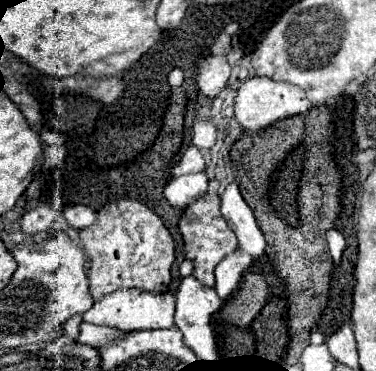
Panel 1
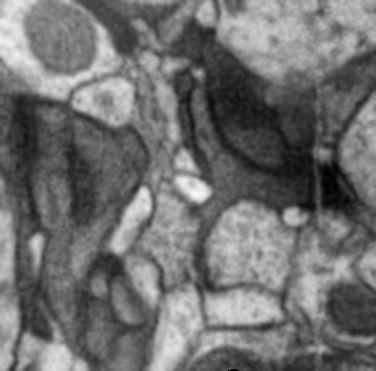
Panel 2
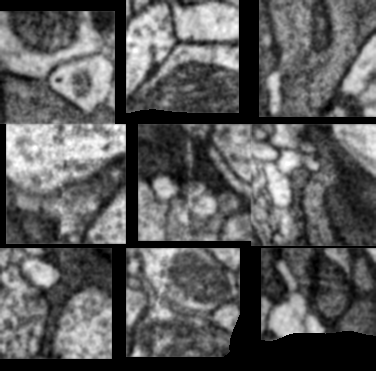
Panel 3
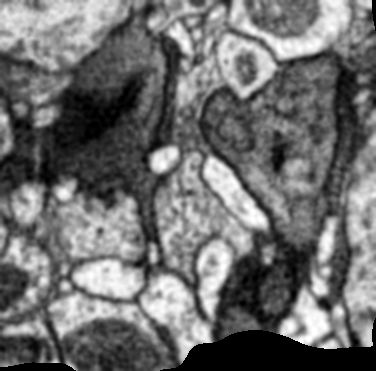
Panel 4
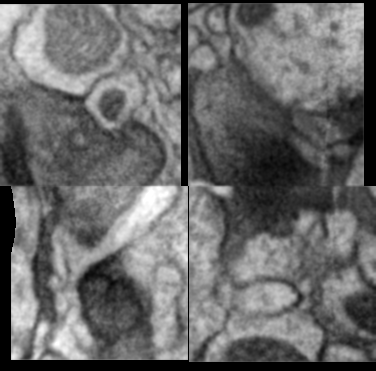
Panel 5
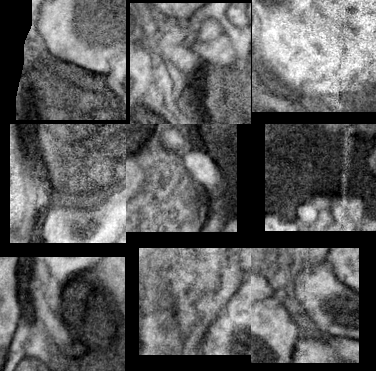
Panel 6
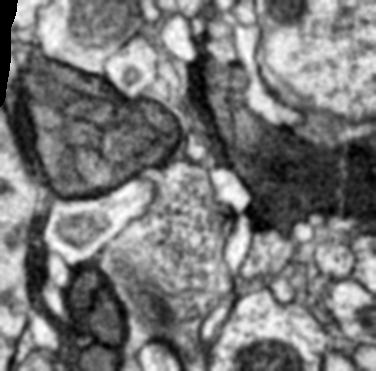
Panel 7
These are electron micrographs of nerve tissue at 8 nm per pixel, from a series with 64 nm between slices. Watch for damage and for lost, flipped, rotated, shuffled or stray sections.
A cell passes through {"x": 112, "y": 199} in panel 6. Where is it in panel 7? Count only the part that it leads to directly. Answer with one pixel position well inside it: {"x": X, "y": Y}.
{"x": 78, "y": 230}

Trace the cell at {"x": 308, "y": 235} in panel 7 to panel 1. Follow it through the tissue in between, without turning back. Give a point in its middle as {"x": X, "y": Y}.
{"x": 78, "y": 216}

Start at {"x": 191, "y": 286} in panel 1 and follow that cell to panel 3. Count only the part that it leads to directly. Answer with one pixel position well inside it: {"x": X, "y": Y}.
{"x": 149, "y": 38}

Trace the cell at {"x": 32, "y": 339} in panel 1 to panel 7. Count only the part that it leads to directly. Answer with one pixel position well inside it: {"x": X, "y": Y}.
{"x": 365, "y": 320}

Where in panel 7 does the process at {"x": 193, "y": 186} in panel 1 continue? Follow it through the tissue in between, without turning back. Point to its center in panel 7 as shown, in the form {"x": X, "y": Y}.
{"x": 228, "y": 189}

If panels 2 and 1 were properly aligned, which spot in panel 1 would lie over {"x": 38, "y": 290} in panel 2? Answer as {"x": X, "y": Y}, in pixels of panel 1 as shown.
{"x": 337, "y": 290}

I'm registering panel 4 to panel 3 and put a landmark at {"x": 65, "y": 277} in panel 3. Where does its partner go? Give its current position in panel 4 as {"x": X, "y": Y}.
{"x": 142, "y": 162}

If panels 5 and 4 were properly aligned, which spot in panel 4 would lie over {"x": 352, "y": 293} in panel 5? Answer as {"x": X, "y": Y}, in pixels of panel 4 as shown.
{"x": 17, "y": 270}

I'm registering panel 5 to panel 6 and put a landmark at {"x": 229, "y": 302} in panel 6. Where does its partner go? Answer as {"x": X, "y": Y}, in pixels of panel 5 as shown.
{"x": 226, "y": 318}

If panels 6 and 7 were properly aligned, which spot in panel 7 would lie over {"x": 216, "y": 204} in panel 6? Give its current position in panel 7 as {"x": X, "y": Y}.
{"x": 240, "y": 219}

